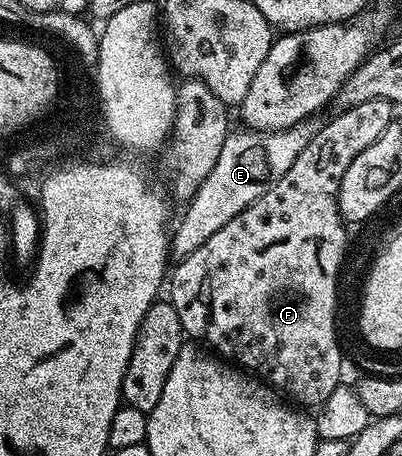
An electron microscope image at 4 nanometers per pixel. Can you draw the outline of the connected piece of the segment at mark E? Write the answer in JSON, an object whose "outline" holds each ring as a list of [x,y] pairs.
{"outline":[[[306,121],[282,131],[240,130],[234,130],[226,137],[223,149],[219,149],[219,158],[215,160],[215,169],[207,173],[203,185],[199,185],[192,199],[184,204],[182,211],[185,212],[178,223],[176,220],[171,233],[171,255],[174,260],[180,261],[195,253],[195,249],[199,249],[207,237],[219,233],[219,229],[223,229],[231,217],[243,213],[243,209],[263,197],[263,193],[267,193],[267,189],[271,189],[271,185],[275,185],[275,181],[279,181],[279,177],[283,177],[291,165],[295,165],[295,157],[307,149],[319,127],[313,121]]]}

